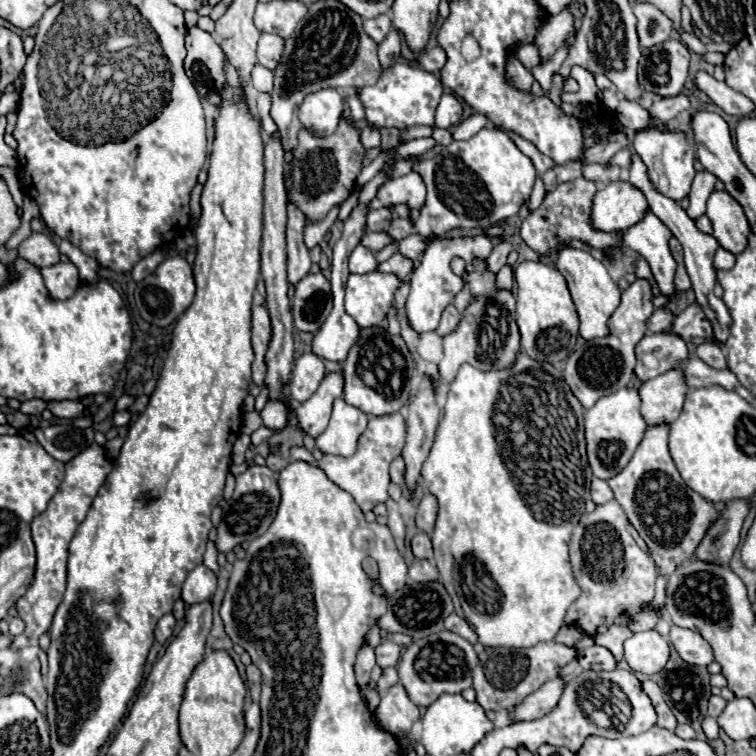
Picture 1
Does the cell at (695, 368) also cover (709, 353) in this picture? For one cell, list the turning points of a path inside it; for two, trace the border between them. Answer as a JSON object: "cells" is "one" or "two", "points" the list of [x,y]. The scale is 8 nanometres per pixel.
{"cells":"two","points":[[697,356],[699,357],[699,359],[702,359],[705,363],[710,365],[710,367],[713,367],[714,369],[724,370],[728,368]]}

